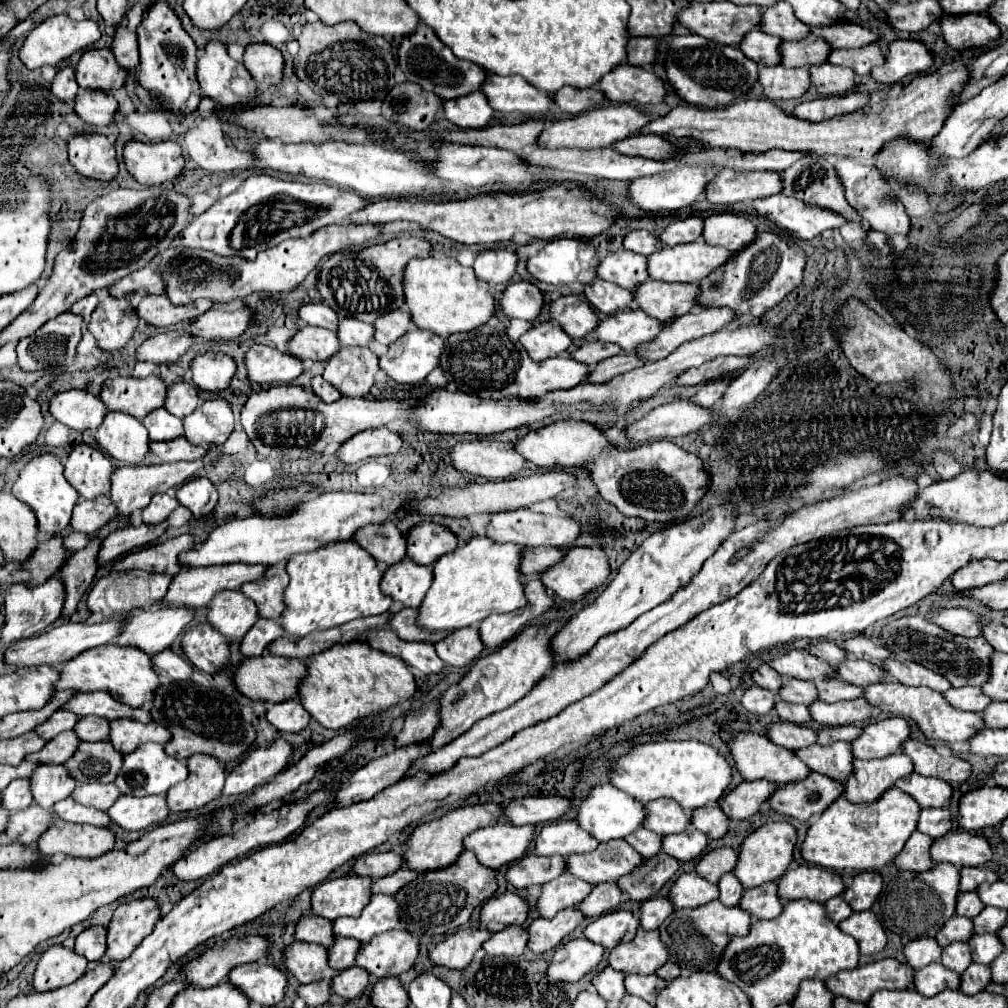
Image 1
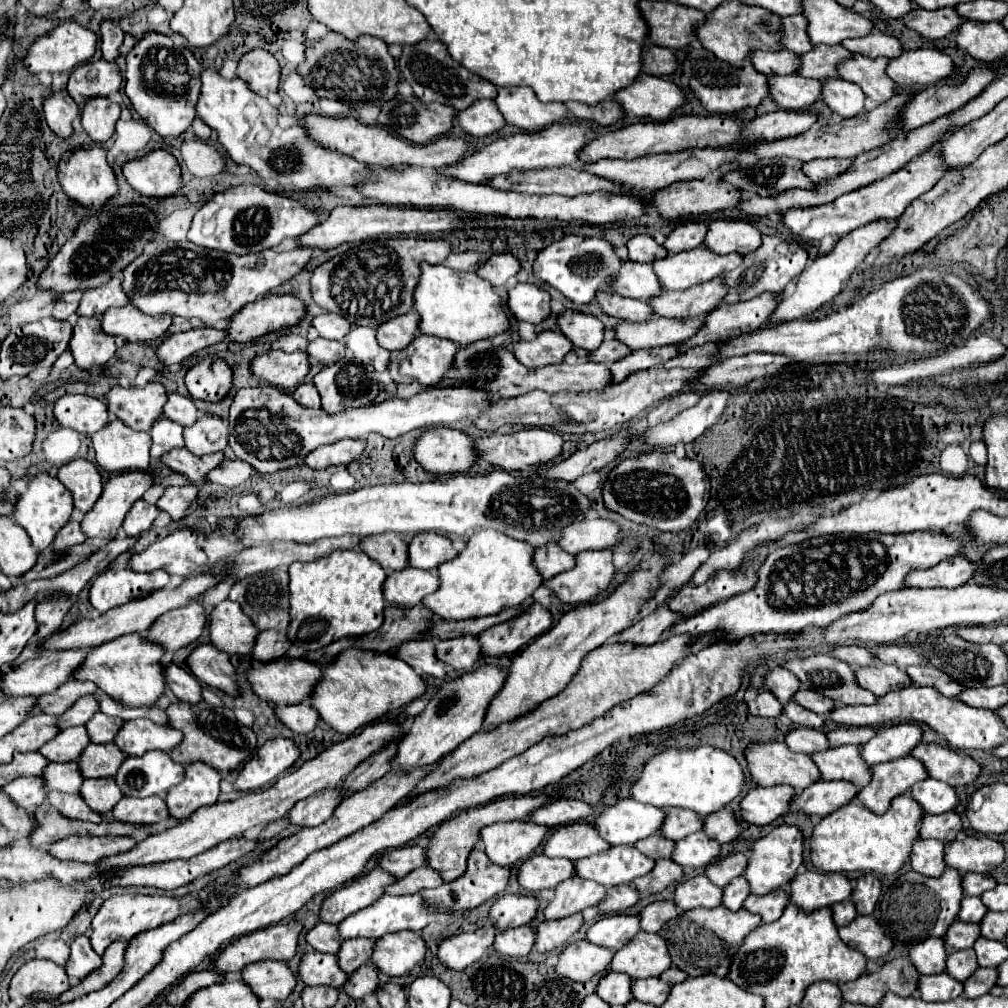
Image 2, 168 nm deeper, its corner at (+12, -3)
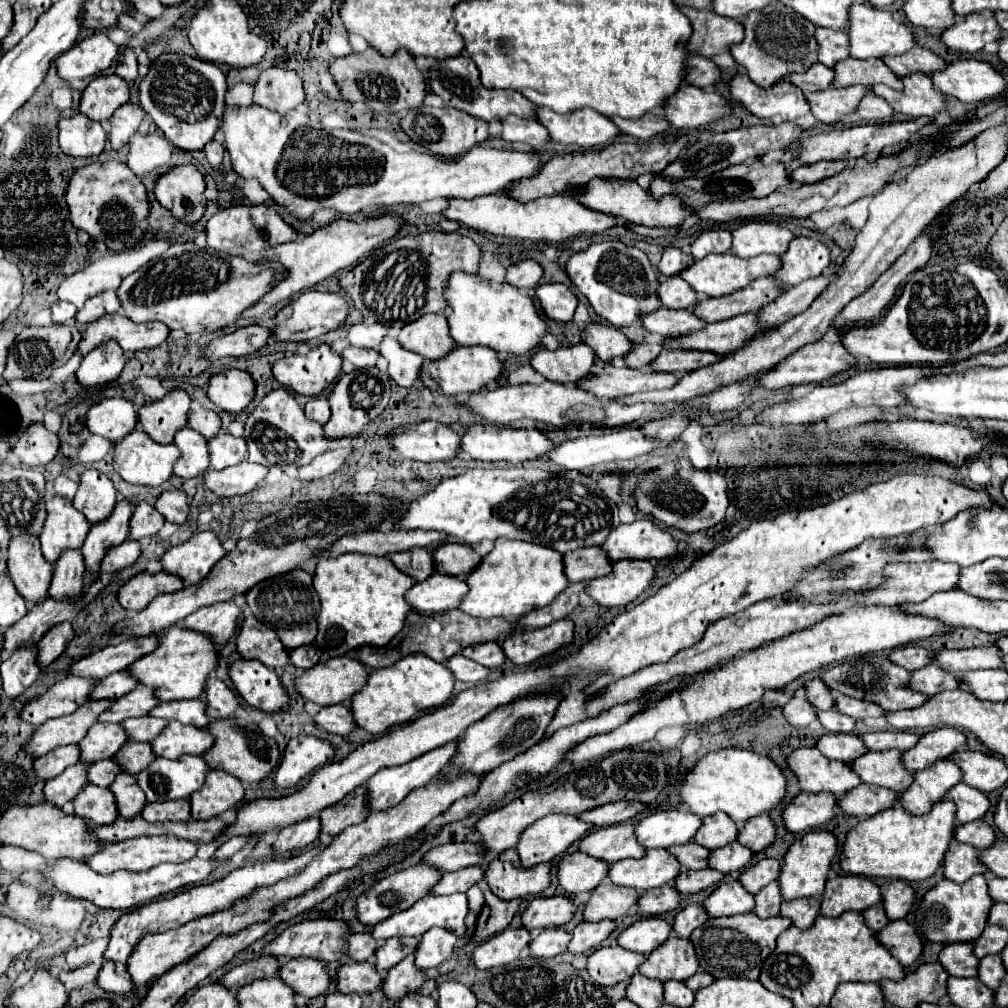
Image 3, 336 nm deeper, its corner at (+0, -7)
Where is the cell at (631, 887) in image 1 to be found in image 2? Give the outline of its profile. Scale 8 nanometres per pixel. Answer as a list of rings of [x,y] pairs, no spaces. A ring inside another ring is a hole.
[[[658,859],[654,869],[648,871],[648,875],[642,875],[632,883],[640,895],[652,895],[652,893],[660,893],[680,877],[682,877],[682,867],[678,863],[674,863],[672,859]]]

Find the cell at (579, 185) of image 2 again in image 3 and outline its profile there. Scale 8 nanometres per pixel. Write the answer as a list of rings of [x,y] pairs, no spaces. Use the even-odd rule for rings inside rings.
[[[594,179],[594,183],[590,183],[590,191],[586,191],[586,195],[582,195],[582,205],[606,213],[606,215],[614,215],[618,219],[630,219],[632,223],[646,223],[648,227],[672,227],[672,225],[682,225],[684,219],[692,217],[690,209],[682,207],[682,203],[678,203],[678,199],[674,199],[674,195],[666,195],[666,199],[650,199],[650,195],[646,195],[646,189],[642,189],[636,181],[634,183],[602,183],[602,179]]]

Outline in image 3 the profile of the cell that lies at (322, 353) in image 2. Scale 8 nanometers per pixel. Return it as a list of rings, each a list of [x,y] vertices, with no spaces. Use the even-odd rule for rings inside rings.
[[[348,347],[348,349],[342,353],[342,357],[344,357],[346,361],[352,361],[352,363],[358,365],[358,367],[374,367],[376,361],[378,361],[378,357],[380,357],[380,353],[378,353],[376,349]]]

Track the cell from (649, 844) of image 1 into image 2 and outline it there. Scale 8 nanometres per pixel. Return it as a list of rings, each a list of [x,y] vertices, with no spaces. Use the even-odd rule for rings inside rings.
[[[650,835],[646,839],[640,839],[638,843],[634,843],[634,847],[650,857],[650,859],[668,859],[672,855],[672,847],[674,847],[674,841],[670,839],[664,839],[660,835]]]

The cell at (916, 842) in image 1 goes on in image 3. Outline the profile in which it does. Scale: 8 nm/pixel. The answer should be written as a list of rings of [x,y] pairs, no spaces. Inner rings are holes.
[[[958,841],[950,843],[950,851],[946,851],[944,877],[954,883],[964,883],[976,873],[988,873],[986,865],[980,861],[980,851]]]

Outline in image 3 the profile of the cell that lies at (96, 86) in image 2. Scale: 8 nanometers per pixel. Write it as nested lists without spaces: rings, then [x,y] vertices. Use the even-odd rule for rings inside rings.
[[[100,75],[82,91],[80,113],[92,121],[108,121],[128,97],[130,89],[124,79],[118,79],[118,75]]]

